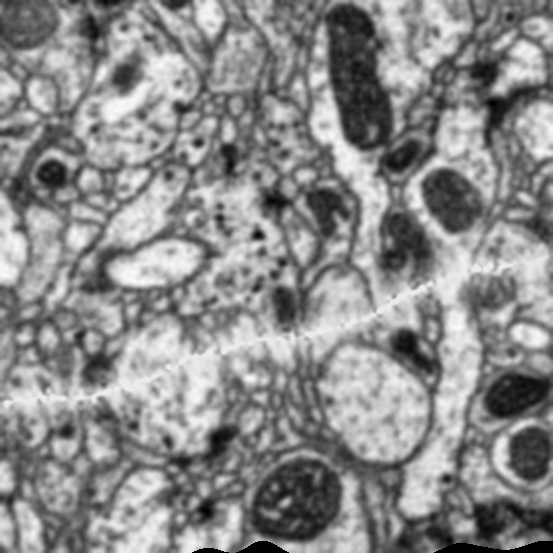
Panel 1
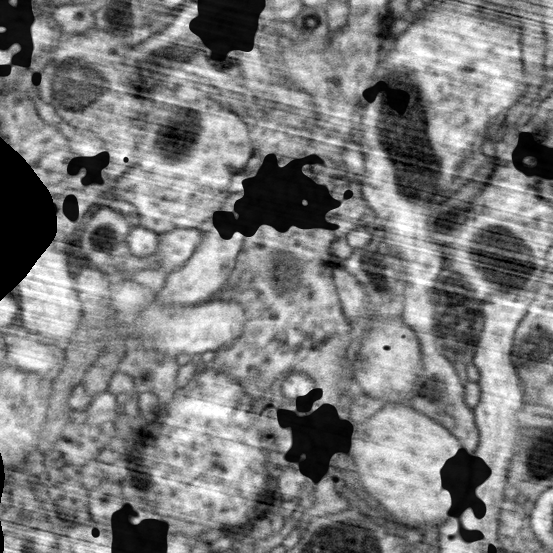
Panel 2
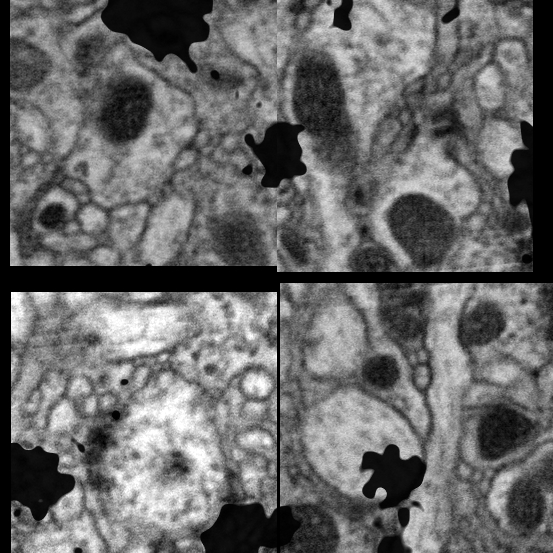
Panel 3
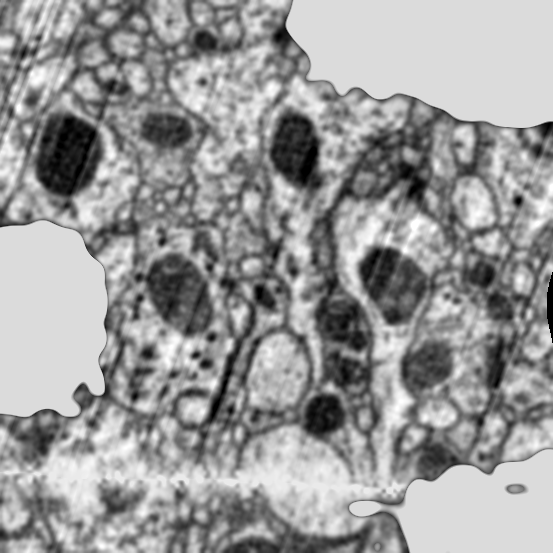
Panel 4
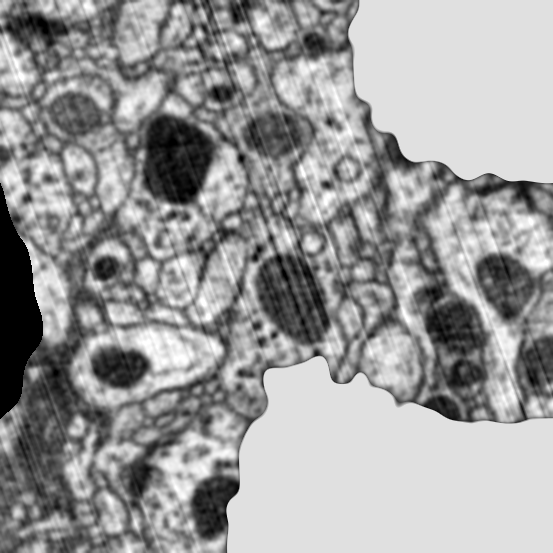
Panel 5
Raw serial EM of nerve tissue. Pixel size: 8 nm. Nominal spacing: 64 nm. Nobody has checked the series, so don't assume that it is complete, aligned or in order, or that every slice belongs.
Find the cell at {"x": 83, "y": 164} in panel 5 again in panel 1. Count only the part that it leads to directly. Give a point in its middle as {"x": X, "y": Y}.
{"x": 42, "y": 93}

